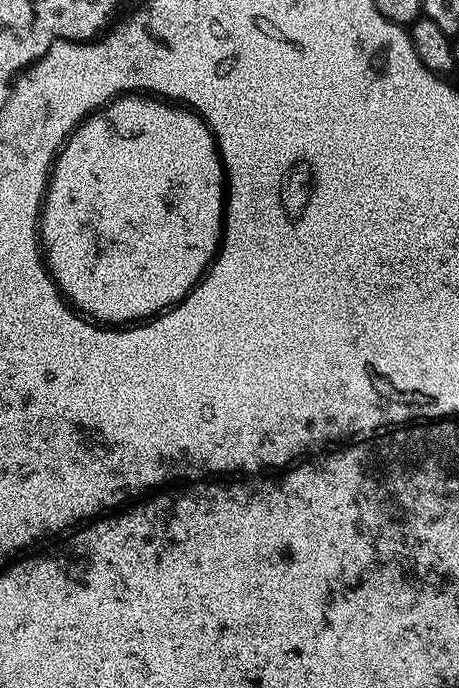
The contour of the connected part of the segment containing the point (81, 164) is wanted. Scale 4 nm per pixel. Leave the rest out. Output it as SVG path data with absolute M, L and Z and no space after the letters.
M120 88L120 92L112 92L108 100L100 100L96 108L88 108L88 112L80 112L80 120L60 136L60 144L52 148L52 160L48 160L48 168L44 168L44 184L40 184L40 200L36 200L36 220L32 220L32 244L36 244L36 260L40 260L40 272L48 276L48 284L52 284L52 292L56 292L56 300L68 308L68 316L76 316L80 324L88 324L88 328L96 328L96 332L136 332L136 328L148 328L148 324L156 324L156 320L164 320L164 316L172 316L186 294L196 292L208 276L212 276L212 268L216 268L216 260L224 256L224 240L228 240L228 204L232 204L232 176L228 176L228 160L224 160L224 148L220 148L220 132L212 128L212 120L192 104L192 100L180 100L180 96L168 96L168 92L156 92L156 88Z

